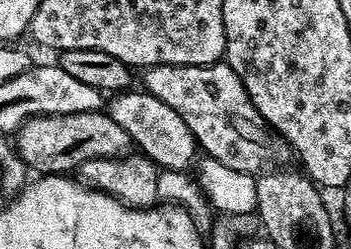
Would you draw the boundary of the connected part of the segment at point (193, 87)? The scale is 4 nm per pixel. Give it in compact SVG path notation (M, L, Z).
M219 61L208 65L188 65L177 67L176 65L156 65L145 68L146 83L144 90L152 97L164 101L164 105L172 105L180 117L184 117L184 125L194 134L194 142L199 148L207 152L209 158L220 161L228 169L240 169L240 173L248 173L257 176L265 172L271 165L282 165L286 158L292 155L291 146L286 138L277 133L266 123L261 113L254 108L249 95L240 77L230 68L225 61Z

